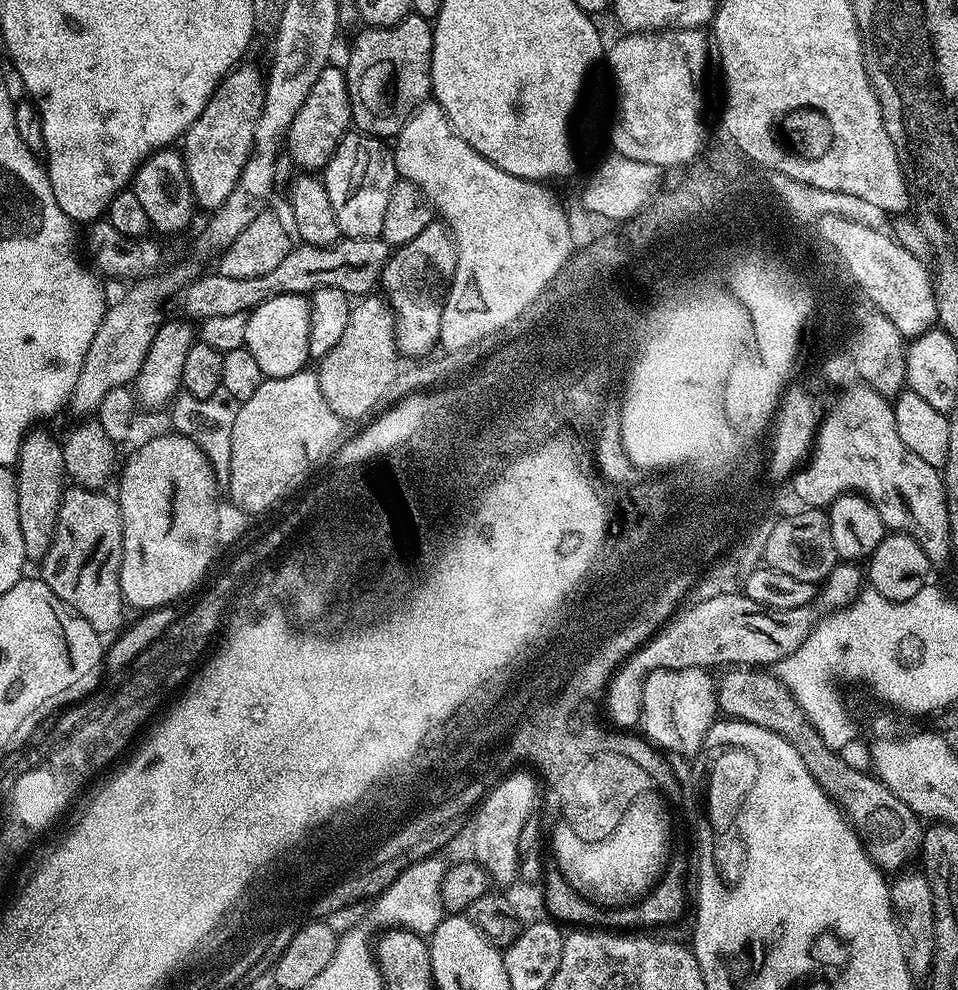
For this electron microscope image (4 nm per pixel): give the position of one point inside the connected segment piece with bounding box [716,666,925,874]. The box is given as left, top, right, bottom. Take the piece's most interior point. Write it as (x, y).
(891, 833)

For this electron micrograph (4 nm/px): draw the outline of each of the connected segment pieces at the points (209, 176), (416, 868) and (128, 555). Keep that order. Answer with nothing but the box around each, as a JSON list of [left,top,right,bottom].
[[182,62,264,210],[372,858,446,937],[118,430,220,610]]

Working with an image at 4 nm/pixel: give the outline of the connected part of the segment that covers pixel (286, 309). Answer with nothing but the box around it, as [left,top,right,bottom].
[244,296,310,378]

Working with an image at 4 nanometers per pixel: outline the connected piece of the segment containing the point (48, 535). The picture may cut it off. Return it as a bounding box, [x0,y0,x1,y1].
[15,430,66,561]

